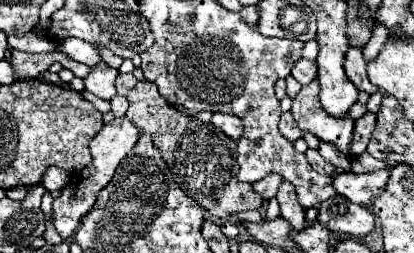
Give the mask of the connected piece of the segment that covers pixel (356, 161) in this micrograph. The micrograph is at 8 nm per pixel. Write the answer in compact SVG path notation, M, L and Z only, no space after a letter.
M363 152L361 156L353 158L353 172L377 172L381 168L387 168L387 162L373 158L369 152Z

